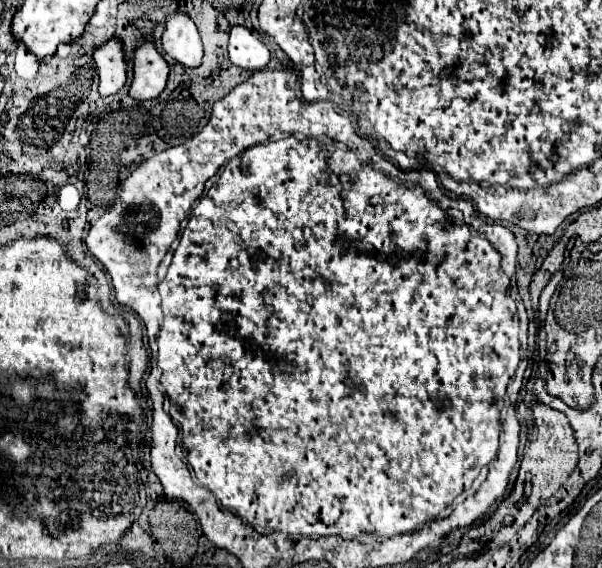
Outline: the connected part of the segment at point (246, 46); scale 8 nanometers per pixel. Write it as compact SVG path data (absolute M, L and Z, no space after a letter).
M235 25L229 37L229 59L241 69L259 71L269 63L269 49L243 25Z

